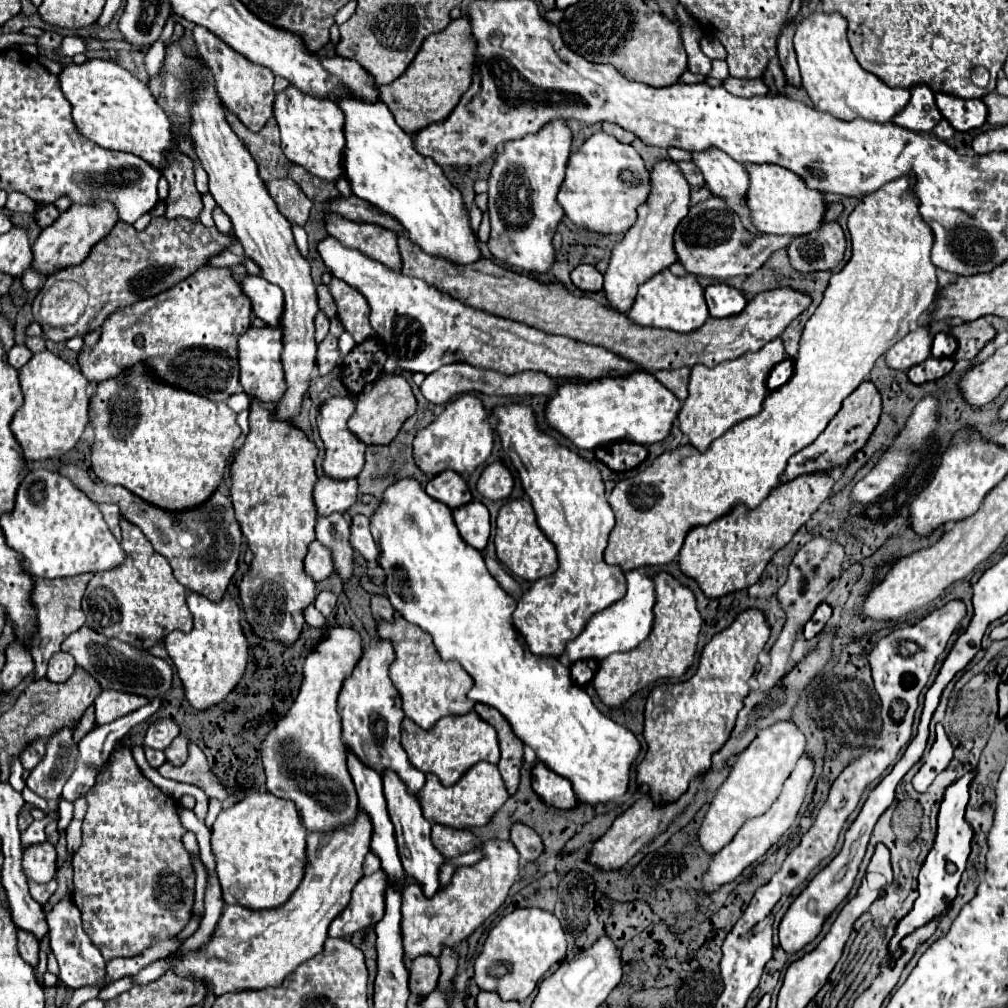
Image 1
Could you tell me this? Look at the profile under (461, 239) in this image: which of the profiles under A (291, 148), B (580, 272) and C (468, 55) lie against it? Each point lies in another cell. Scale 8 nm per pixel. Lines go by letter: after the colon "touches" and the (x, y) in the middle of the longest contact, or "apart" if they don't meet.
A: touches (344, 135)
B: apart
C: touches (394, 118)

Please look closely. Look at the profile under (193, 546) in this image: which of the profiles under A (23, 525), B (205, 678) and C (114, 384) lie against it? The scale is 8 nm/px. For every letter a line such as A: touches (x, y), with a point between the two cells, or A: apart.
A: touches (77, 486)
B: touches (206, 596)
C: touches (152, 501)

